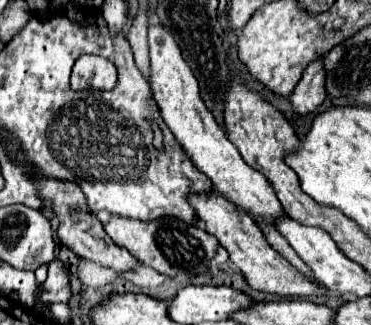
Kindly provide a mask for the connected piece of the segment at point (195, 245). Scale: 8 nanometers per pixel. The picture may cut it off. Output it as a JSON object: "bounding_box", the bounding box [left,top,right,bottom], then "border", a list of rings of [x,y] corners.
{"bounding_box":[104,216,220,278],"border":[[[112,216],[110,222],[104,224],[104,228],[118,246],[126,248],[142,264],[170,278],[180,276],[180,274],[206,274],[210,270],[212,258],[216,256],[220,248],[220,242],[214,236],[210,236],[206,230],[184,224],[182,220],[174,220],[174,218],[142,222],[134,218]]]}

